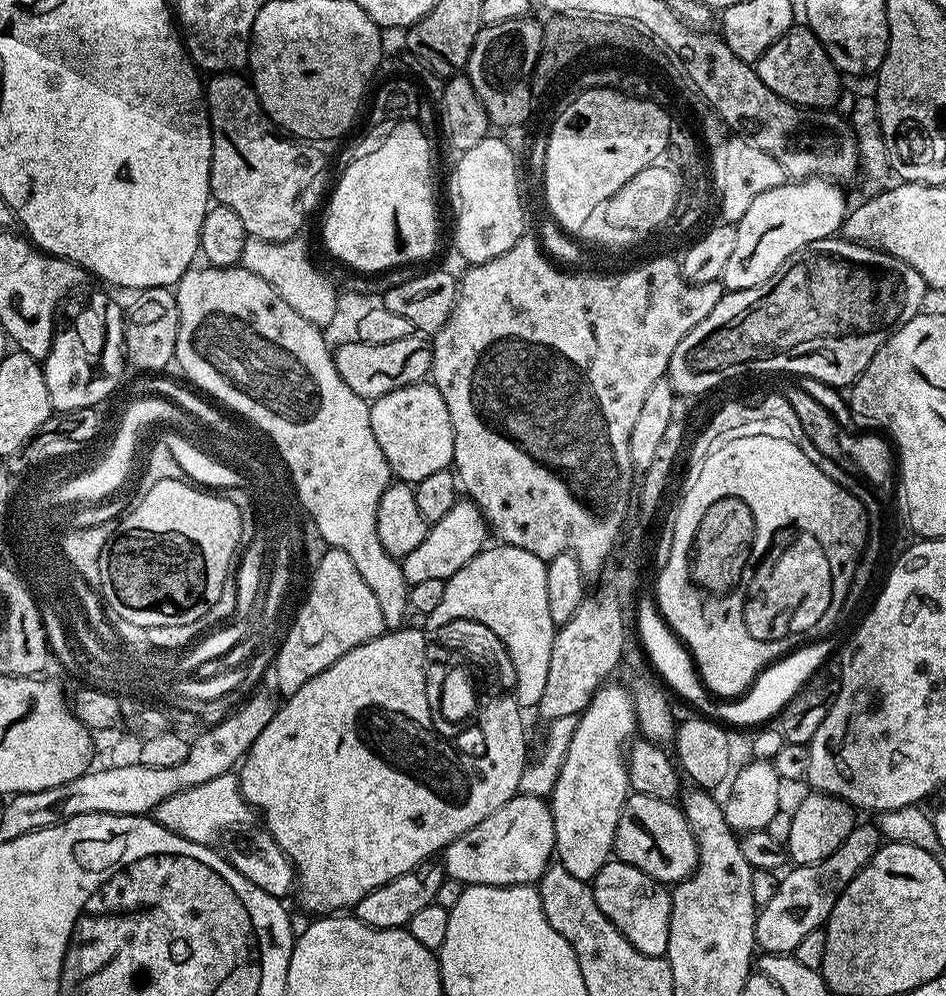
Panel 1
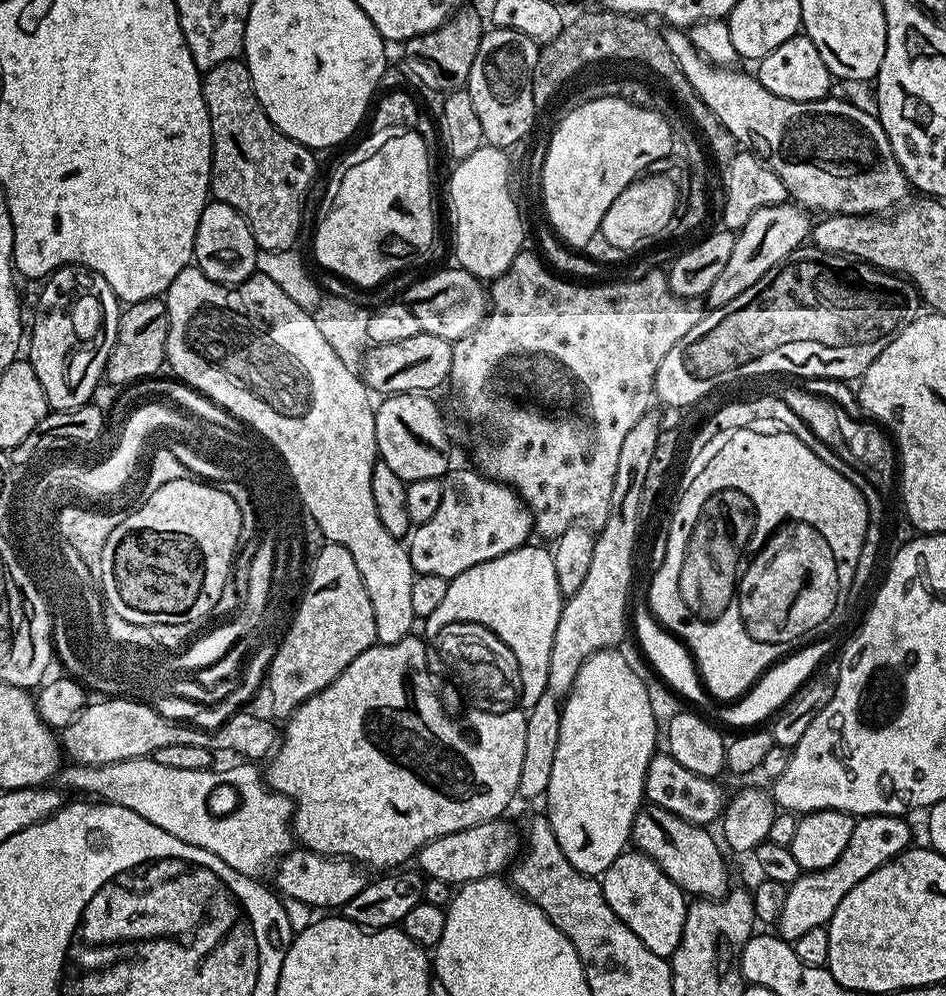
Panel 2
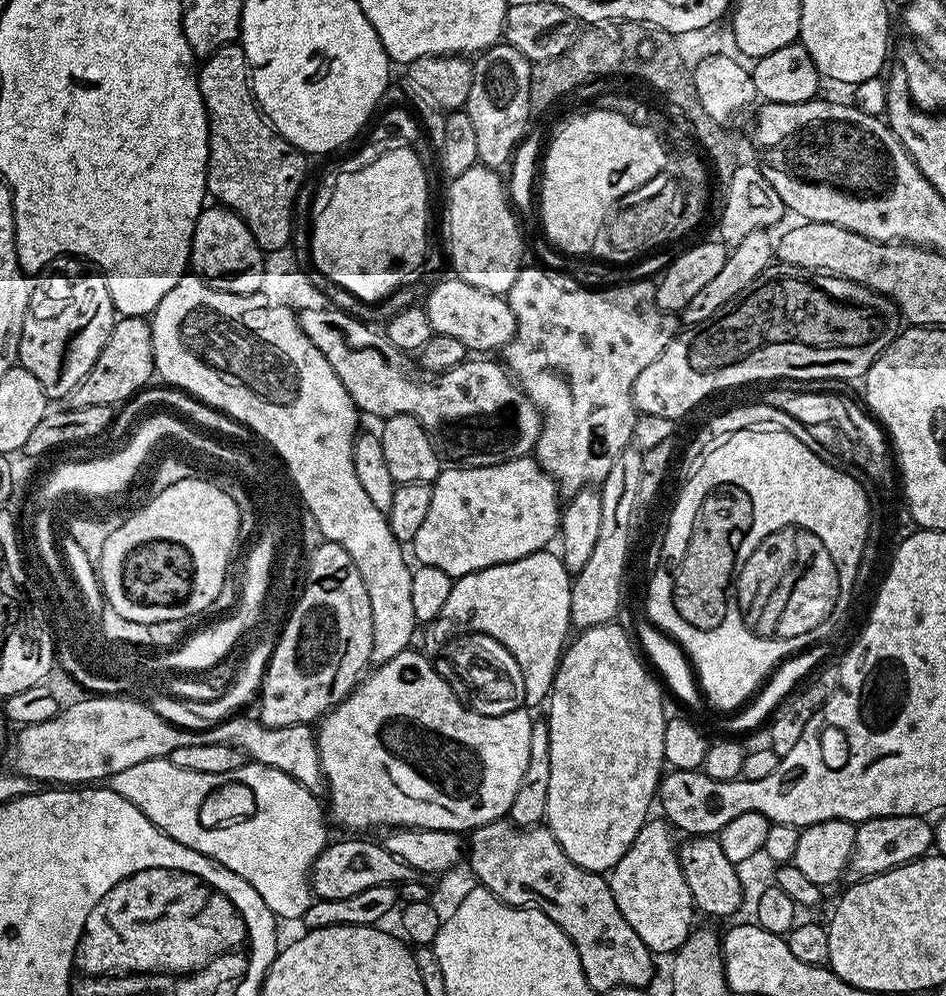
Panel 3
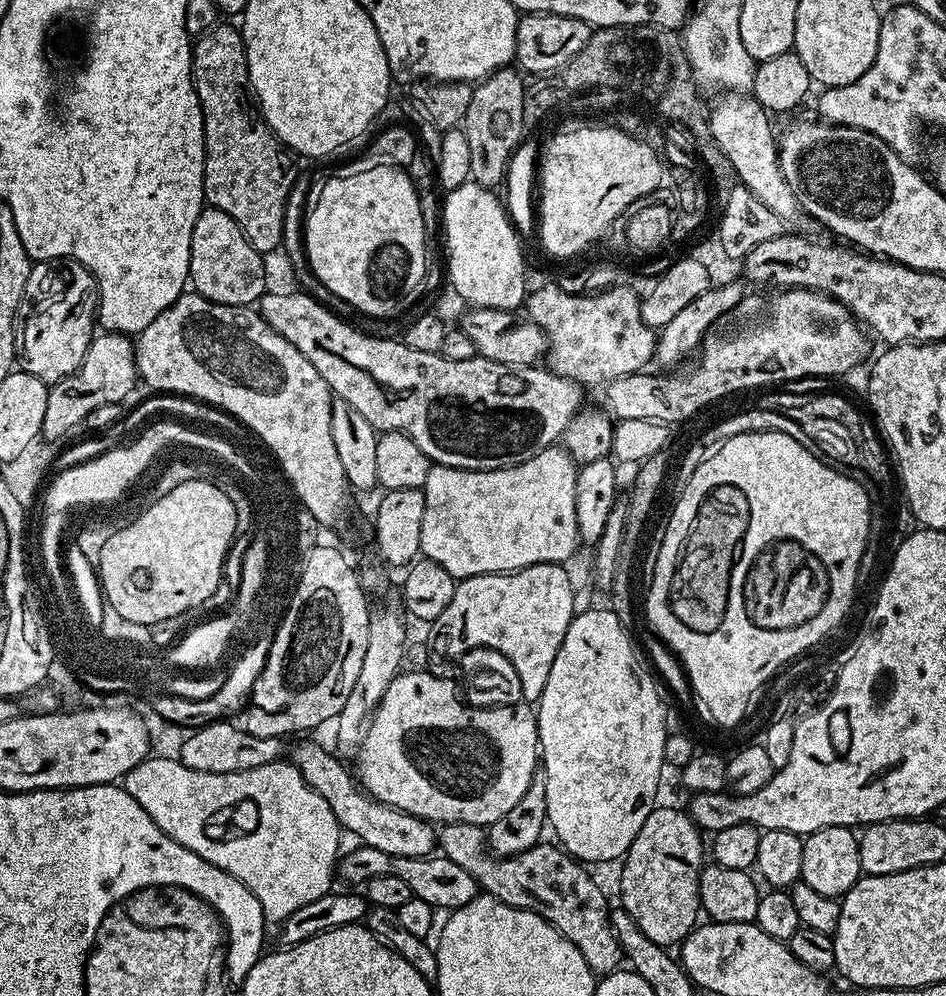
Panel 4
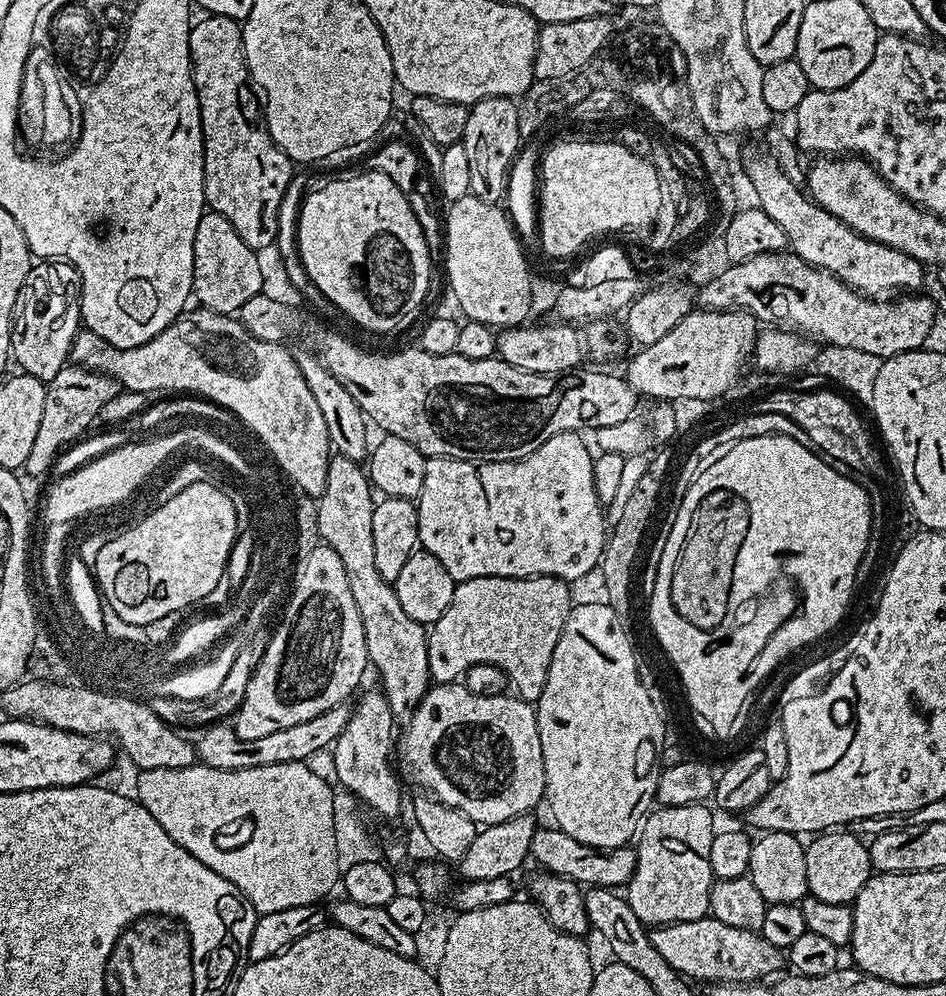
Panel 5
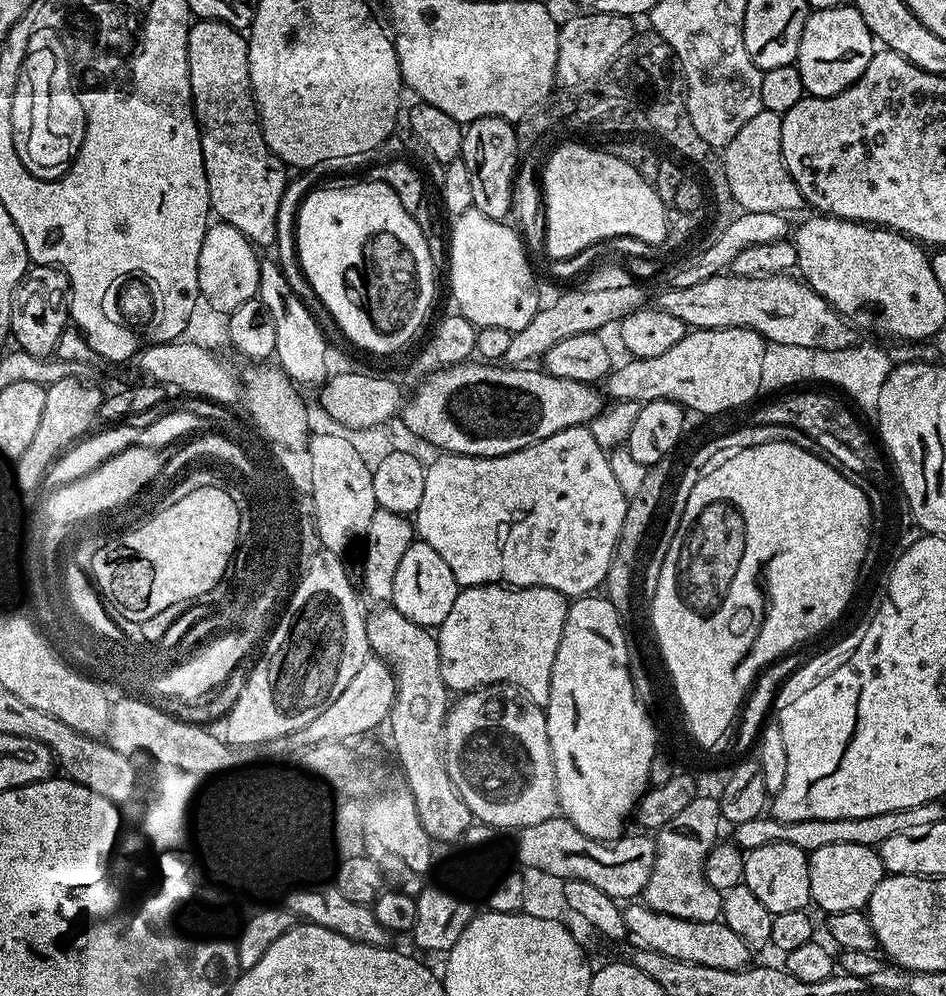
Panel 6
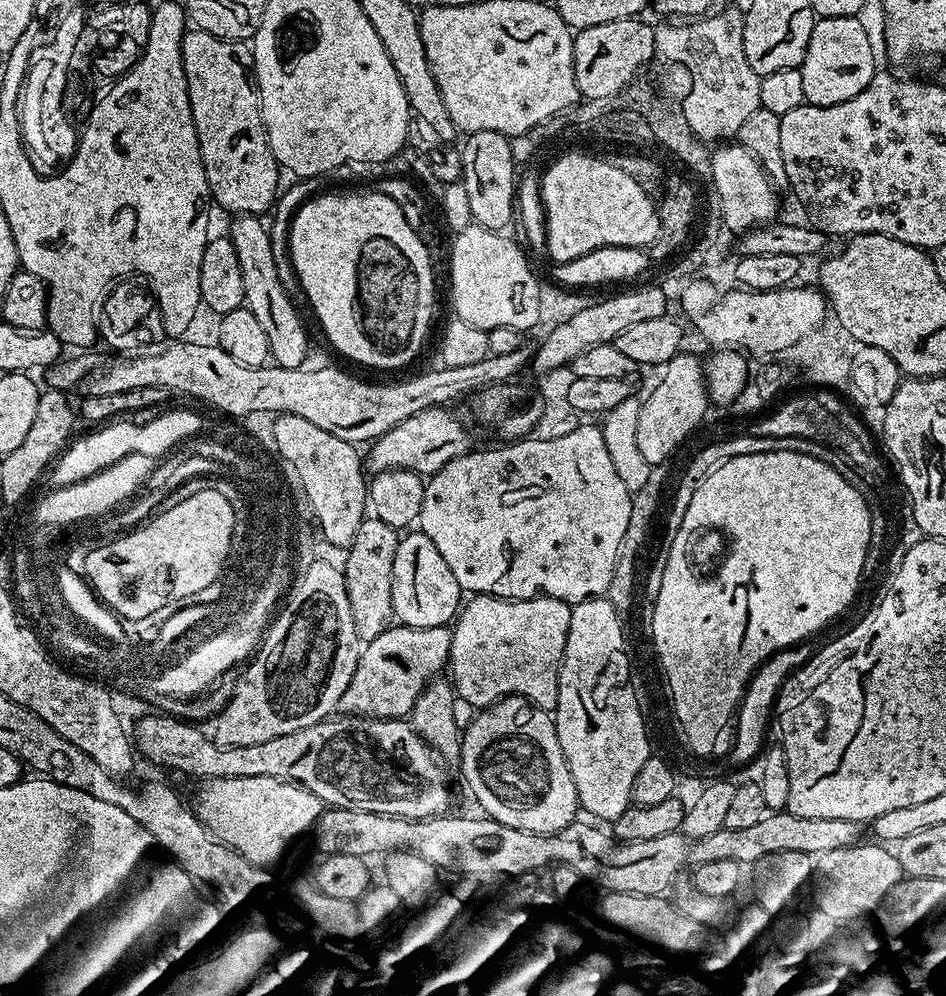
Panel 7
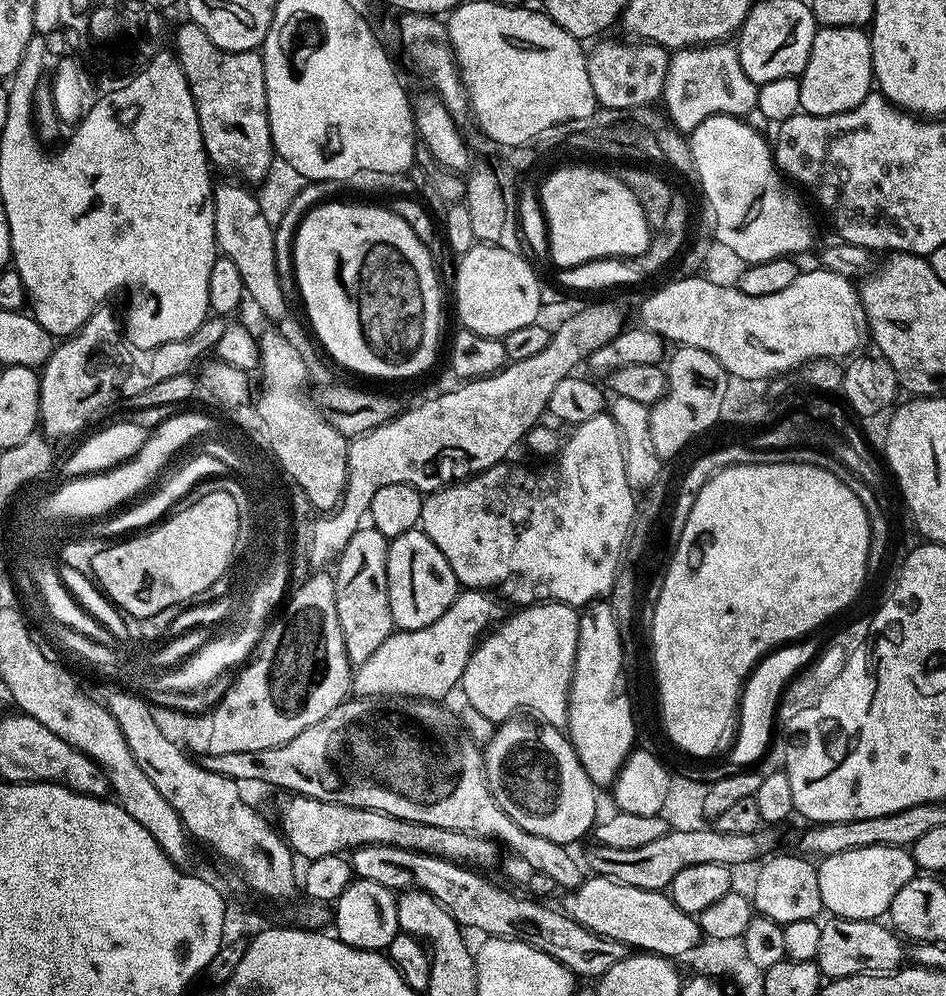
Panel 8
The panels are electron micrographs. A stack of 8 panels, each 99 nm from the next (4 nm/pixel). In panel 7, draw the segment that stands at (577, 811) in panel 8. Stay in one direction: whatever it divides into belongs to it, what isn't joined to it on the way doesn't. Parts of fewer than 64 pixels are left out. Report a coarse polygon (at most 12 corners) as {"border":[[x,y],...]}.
{"border":[[479,709],[458,763],[479,811],[550,834],[580,799],[555,719]]}

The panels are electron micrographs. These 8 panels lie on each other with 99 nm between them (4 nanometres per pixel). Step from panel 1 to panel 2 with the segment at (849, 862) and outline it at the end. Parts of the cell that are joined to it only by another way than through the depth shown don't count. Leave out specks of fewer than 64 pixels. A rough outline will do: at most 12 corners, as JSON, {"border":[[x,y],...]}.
{"border":[[902,816],[859,817],[834,866],[787,885],[778,921],[791,942],[907,852]]}

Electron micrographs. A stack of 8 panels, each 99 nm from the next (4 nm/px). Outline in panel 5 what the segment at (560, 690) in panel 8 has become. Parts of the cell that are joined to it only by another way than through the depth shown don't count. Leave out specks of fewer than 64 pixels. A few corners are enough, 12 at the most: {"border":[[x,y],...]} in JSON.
{"border":[[553,576],[459,581],[429,677],[498,666],[539,700],[574,606]]}

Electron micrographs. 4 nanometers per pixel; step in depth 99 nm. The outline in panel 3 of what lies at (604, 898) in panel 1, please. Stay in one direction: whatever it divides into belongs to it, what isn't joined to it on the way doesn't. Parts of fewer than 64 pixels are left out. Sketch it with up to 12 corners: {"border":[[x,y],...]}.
{"border":[[652,818],[606,879],[634,934],[675,954],[694,927],[673,829]]}

